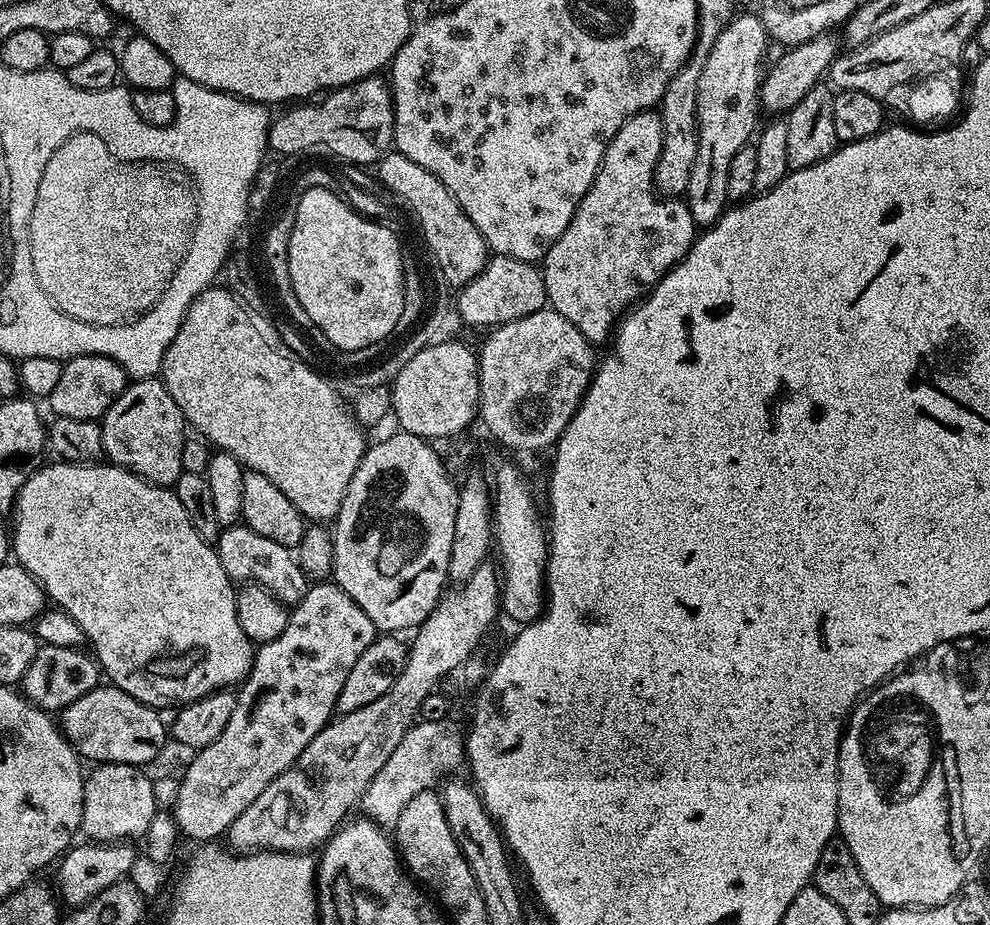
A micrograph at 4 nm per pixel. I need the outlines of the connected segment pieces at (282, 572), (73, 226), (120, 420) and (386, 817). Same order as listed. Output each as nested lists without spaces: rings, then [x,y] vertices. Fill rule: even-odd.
[[[243,522],[223,529],[214,547],[222,562],[222,570],[226,570],[231,580],[261,584],[285,606],[295,606],[302,602],[309,590],[309,577],[300,568],[300,561],[294,555],[293,549],[278,546],[278,542],[273,542],[271,538],[262,538],[262,534],[250,530]]]
[[[76,132],[66,138],[58,150],[54,150],[50,162],[46,162],[46,170],[42,170],[42,182],[38,182],[38,198],[34,202],[34,214],[30,214],[30,258],[34,258],[34,274],[42,290],[46,290],[57,308],[70,314],[70,318],[98,326],[127,324],[142,313],[149,312],[154,305],[164,304],[164,300],[168,300],[168,292],[172,292],[172,284],[176,284],[176,276],[180,276],[180,268],[184,268],[188,260],[196,260],[196,252],[200,252],[200,244],[196,244],[196,232],[204,228],[204,216],[200,216],[200,208],[204,208],[204,188],[200,188],[196,172],[192,172],[184,160],[176,160],[176,156],[159,156],[155,162],[125,162],[110,151],[98,134]]]
[[[132,380],[121,396],[106,410],[99,421],[104,456],[119,468],[161,486],[175,485],[184,471],[182,446],[186,439],[186,421],[178,402],[170,398],[164,381]]]
[[[445,718],[440,721],[421,719],[408,729],[406,738],[398,742],[398,750],[390,754],[390,762],[374,774],[374,782],[366,786],[359,807],[364,808],[363,815],[373,820],[381,828],[391,829],[398,822],[398,814],[406,810],[406,802],[414,794],[422,794],[433,786],[439,785],[445,778],[456,774],[466,764],[466,732],[456,720]]]

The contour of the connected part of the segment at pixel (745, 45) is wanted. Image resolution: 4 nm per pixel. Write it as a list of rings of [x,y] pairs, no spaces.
[[[733,15],[732,20],[722,30],[722,34],[714,38],[714,46],[710,46],[702,70],[698,74],[698,102],[696,103],[698,150],[694,158],[694,166],[690,170],[690,182],[686,193],[686,203],[697,226],[713,224],[729,207],[726,178],[730,174],[730,161],[734,158],[734,154],[738,154],[738,150],[742,150],[744,144],[753,139],[758,128],[756,119],[762,116],[760,82],[762,69],[765,67],[764,51],[767,50],[768,44],[770,45],[770,37],[759,15]]]

